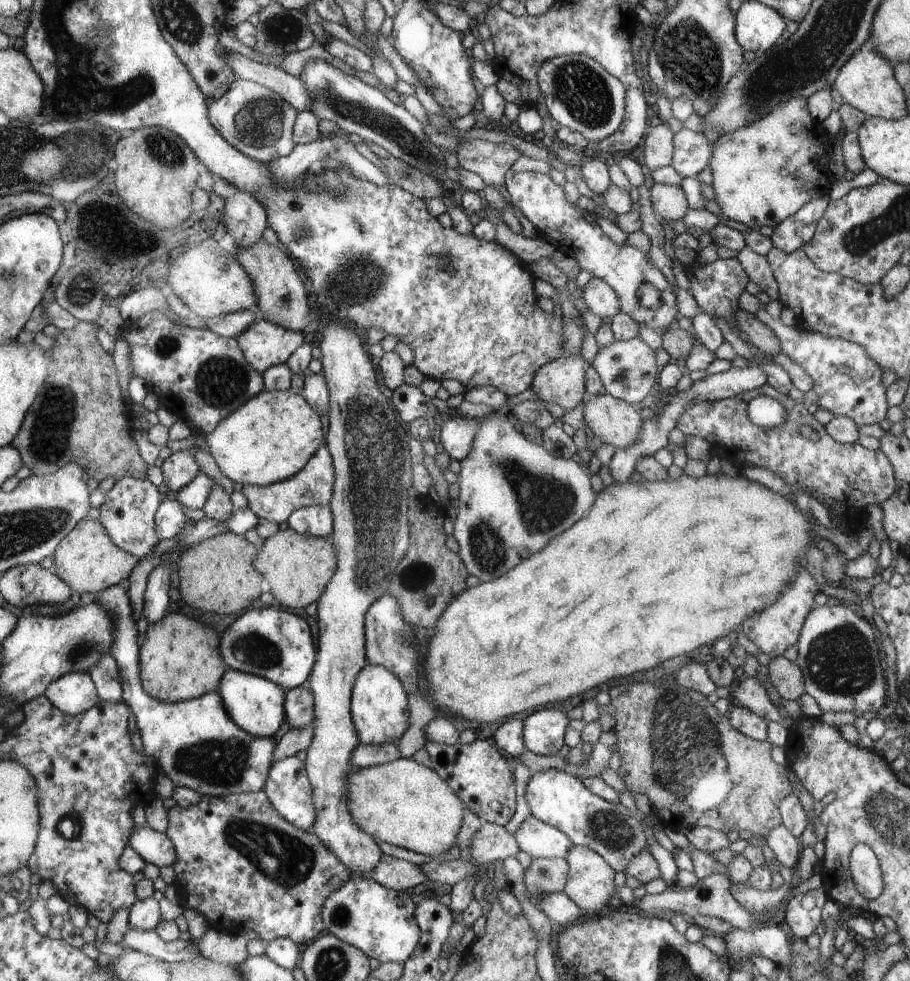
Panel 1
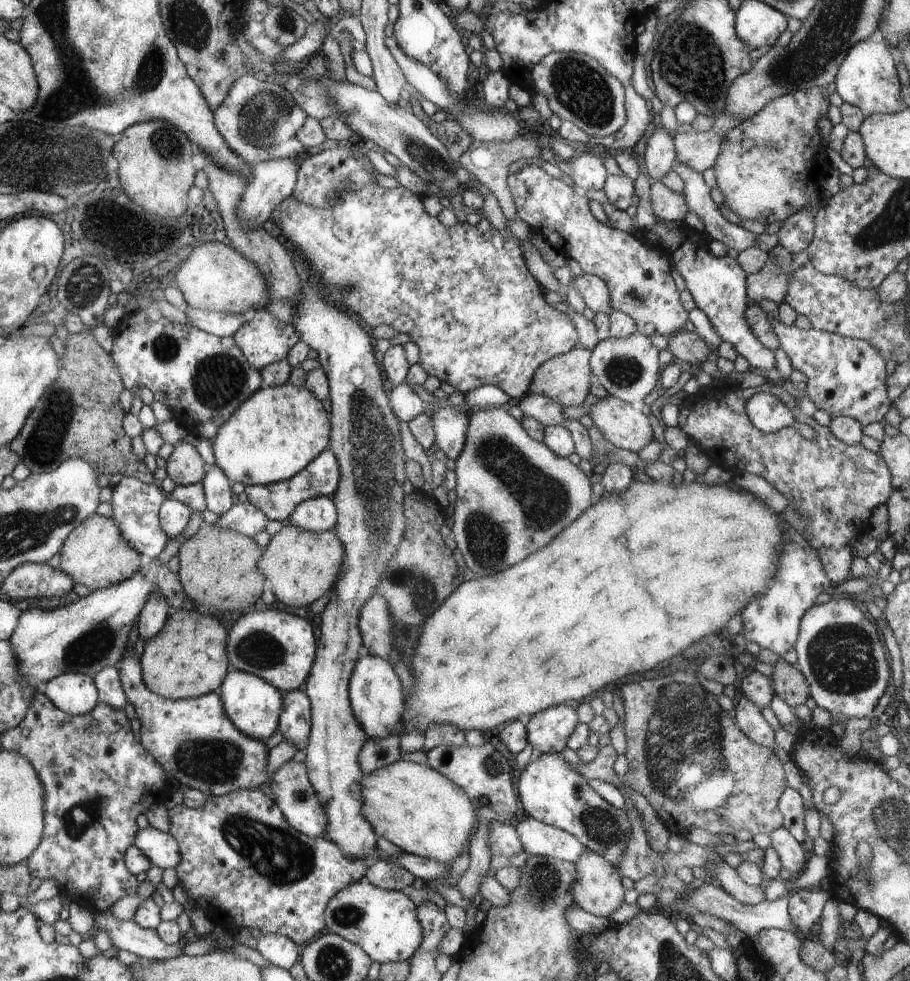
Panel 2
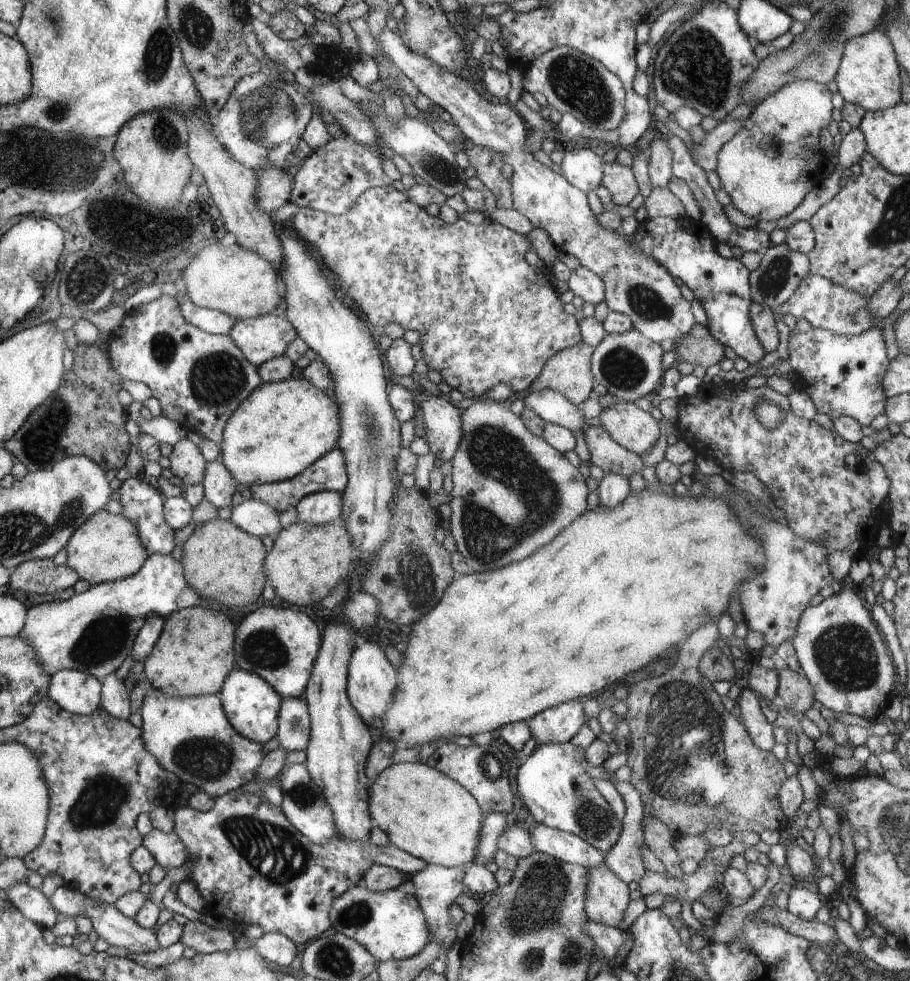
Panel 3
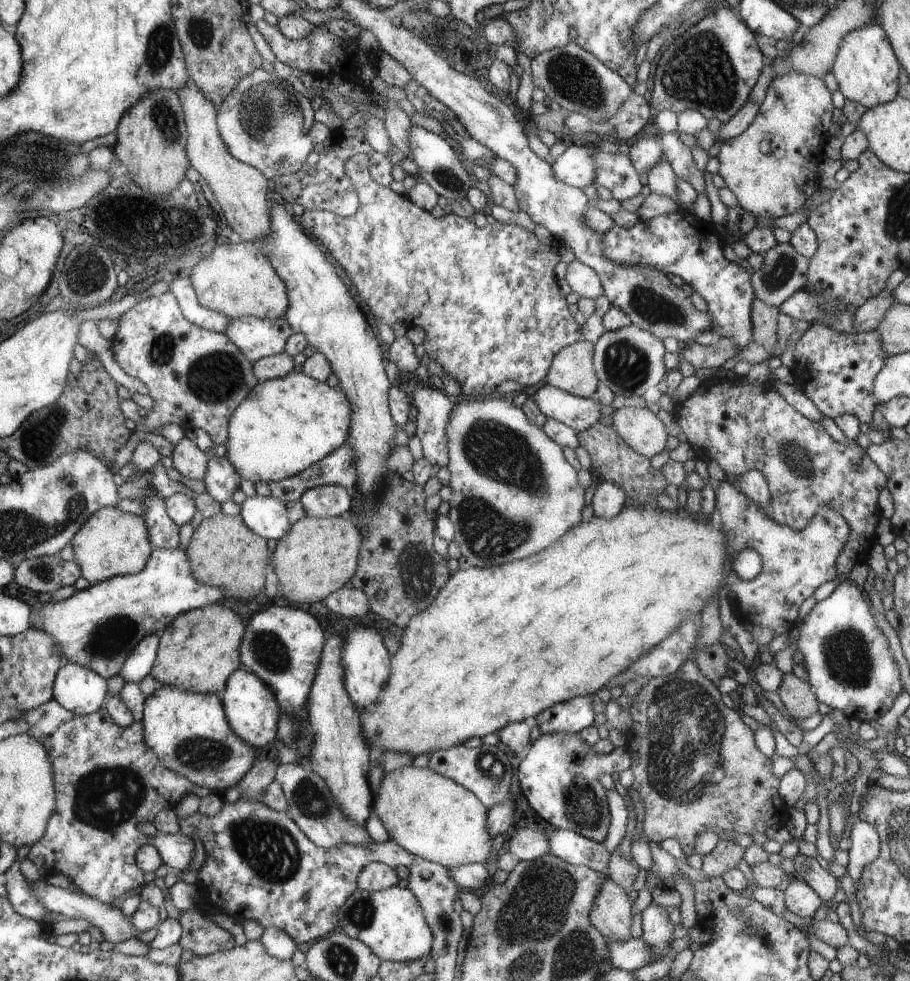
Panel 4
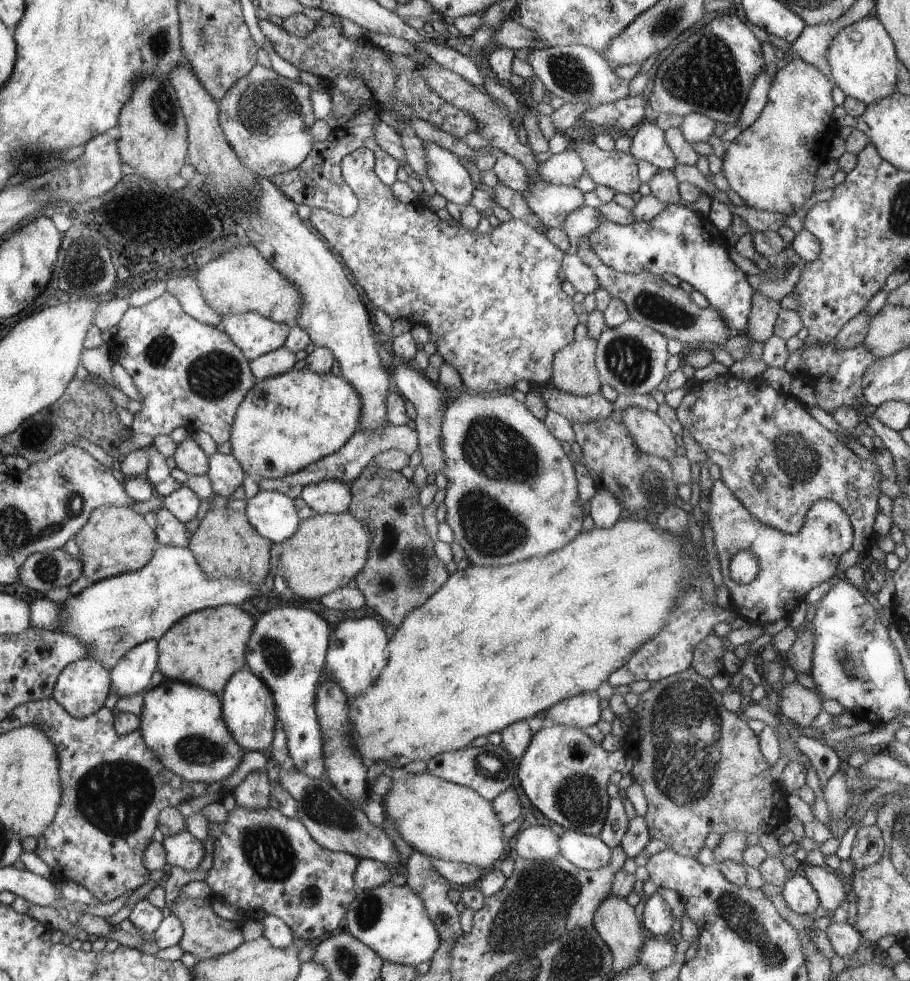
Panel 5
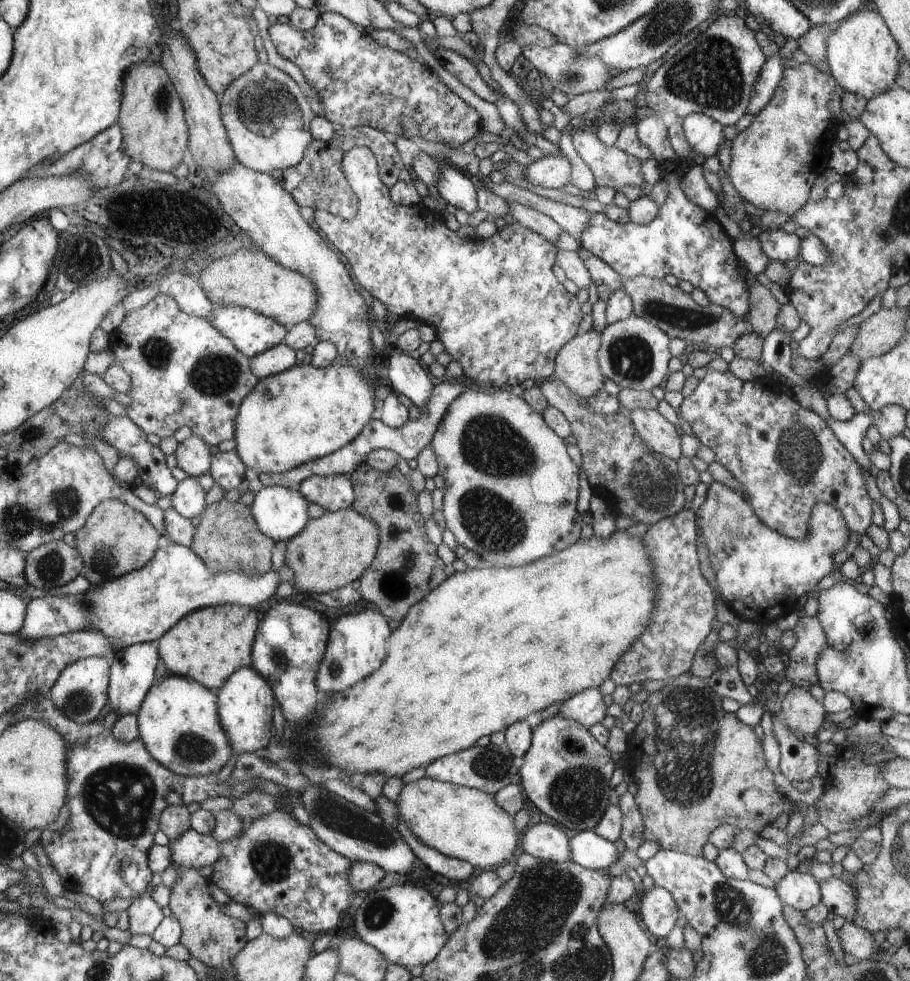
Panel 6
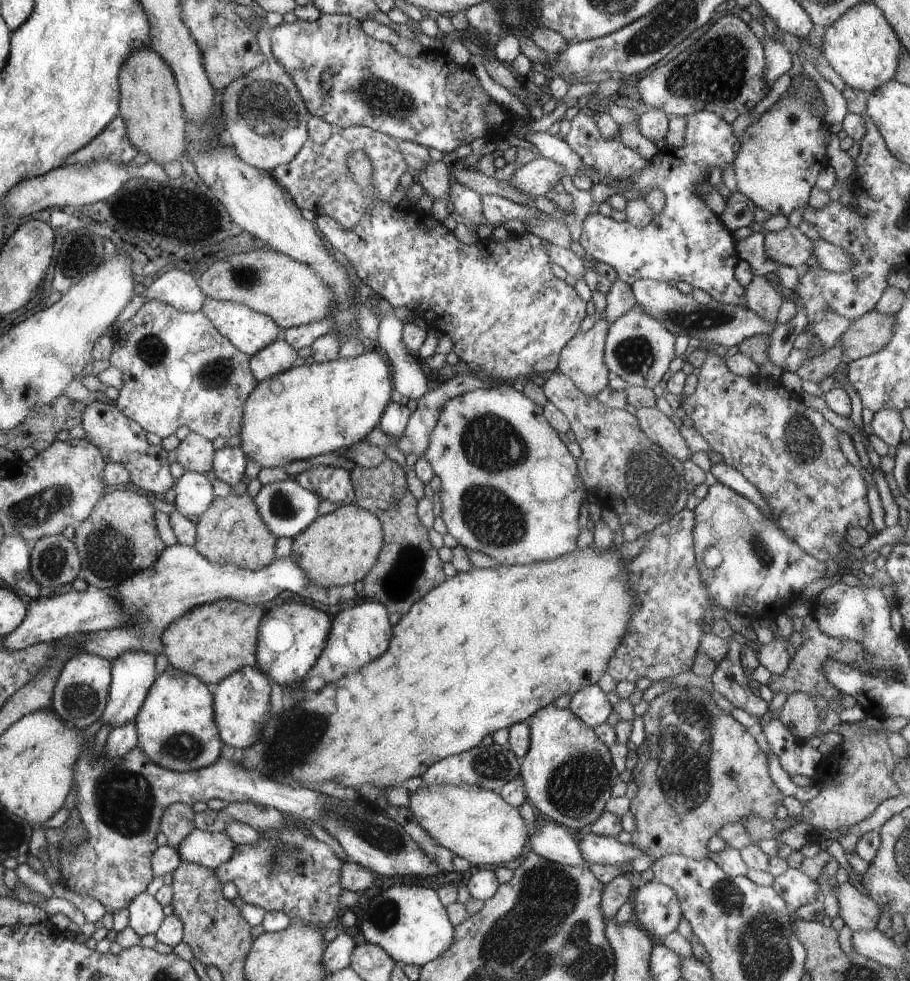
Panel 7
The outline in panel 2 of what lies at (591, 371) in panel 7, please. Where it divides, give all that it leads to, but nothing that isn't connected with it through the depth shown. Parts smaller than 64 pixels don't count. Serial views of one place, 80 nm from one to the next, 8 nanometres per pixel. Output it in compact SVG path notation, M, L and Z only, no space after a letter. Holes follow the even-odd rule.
M581 346L554 356L540 366L531 383L530 393L546 396L562 406L579 406L590 394L591 352Z

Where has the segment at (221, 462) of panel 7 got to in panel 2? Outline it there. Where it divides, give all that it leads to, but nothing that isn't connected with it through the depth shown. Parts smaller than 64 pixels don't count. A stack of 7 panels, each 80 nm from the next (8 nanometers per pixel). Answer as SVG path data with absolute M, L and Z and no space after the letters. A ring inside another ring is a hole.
M216 464L208 468L207 478L203 479L202 487L205 494L207 510L223 516L234 505L232 482Z

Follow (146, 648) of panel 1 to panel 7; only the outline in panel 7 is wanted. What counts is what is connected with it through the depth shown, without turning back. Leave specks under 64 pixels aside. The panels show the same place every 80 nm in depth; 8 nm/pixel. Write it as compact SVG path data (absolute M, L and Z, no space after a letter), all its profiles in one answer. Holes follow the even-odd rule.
M228 599L197 606L188 613L184 613L183 617L176 620L161 634L161 653L166 656L170 666L195 675L196 678L215 686L226 677L230 677L232 673L247 666L255 666L258 660L258 624L261 624L262 616L266 616L262 610L262 605L247 605L240 601Z

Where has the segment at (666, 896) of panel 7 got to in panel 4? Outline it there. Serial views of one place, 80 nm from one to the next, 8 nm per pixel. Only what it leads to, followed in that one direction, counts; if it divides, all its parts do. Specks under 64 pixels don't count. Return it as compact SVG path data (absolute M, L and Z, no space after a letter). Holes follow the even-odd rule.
M652 902L640 915L643 931L639 937L641 942L648 947L656 948L653 952L663 956L667 948L672 945L675 933L675 926L669 918L666 906Z

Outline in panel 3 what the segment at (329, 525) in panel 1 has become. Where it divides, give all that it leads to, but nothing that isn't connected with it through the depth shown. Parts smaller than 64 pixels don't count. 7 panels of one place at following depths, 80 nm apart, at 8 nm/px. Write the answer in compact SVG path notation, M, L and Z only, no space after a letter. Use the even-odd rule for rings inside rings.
M322 490L304 496L296 504L297 522L308 522L312 526L322 526L328 522L339 521L344 510L344 494Z

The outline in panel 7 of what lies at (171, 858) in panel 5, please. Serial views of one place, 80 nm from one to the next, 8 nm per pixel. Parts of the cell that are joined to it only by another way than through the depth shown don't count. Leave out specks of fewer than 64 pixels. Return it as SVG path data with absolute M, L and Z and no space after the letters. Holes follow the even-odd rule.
M194 829L176 850L182 862L196 863L204 868L214 870L224 864L235 853L236 844L222 833L211 833Z

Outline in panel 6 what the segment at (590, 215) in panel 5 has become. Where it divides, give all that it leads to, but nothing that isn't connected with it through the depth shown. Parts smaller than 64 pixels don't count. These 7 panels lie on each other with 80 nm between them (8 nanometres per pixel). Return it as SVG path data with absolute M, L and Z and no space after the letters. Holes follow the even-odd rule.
M480 175L476 182L478 182L479 187L484 185L487 188L487 185L489 185L491 188L488 190L504 200L516 201L534 207L538 212L552 217L563 231L568 232L568 235L575 238L580 246L582 232L588 228L588 220L590 220L591 215L586 209L541 197L506 181L496 185L490 182L488 178L484 179Z

